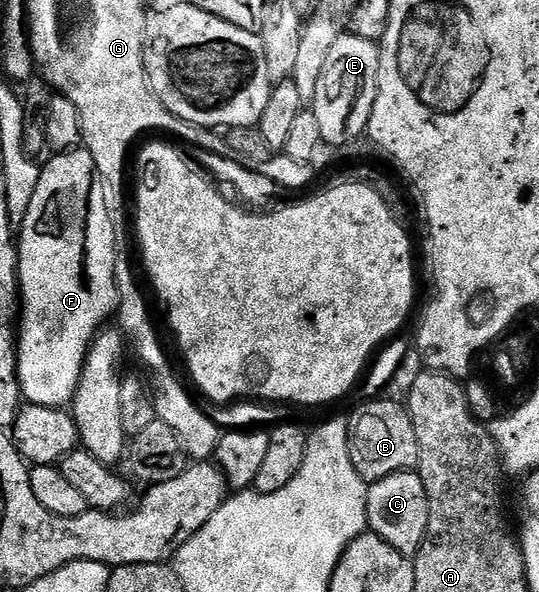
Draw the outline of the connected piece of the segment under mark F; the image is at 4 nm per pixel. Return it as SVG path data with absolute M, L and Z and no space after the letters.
M77 148L64 154L53 153L51 157L48 163L43 163L29 210L18 228L22 309L18 319L16 367L20 373L20 392L25 403L64 408L76 395L76 386L92 342L107 323L104 321L117 313L120 293L114 272L114 224L110 224L110 212L106 212L105 187L98 184L94 156L90 156L86 148Z

